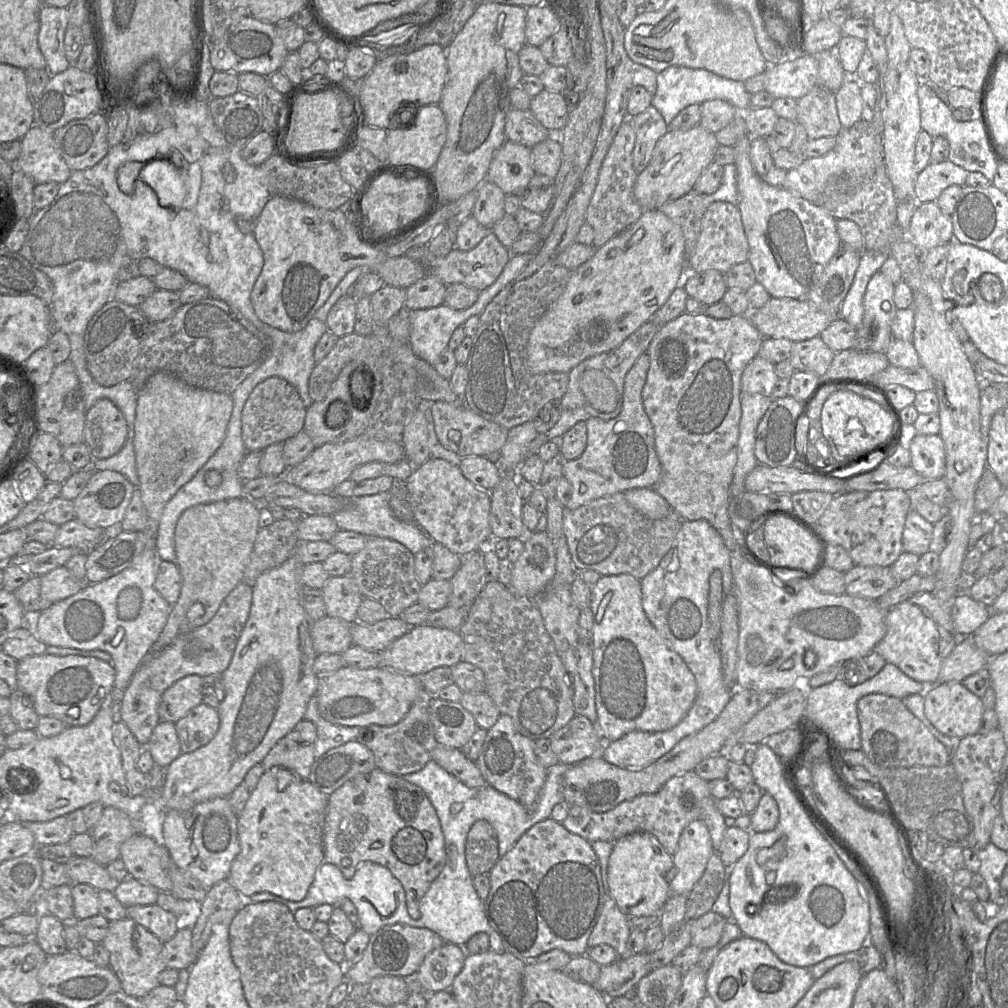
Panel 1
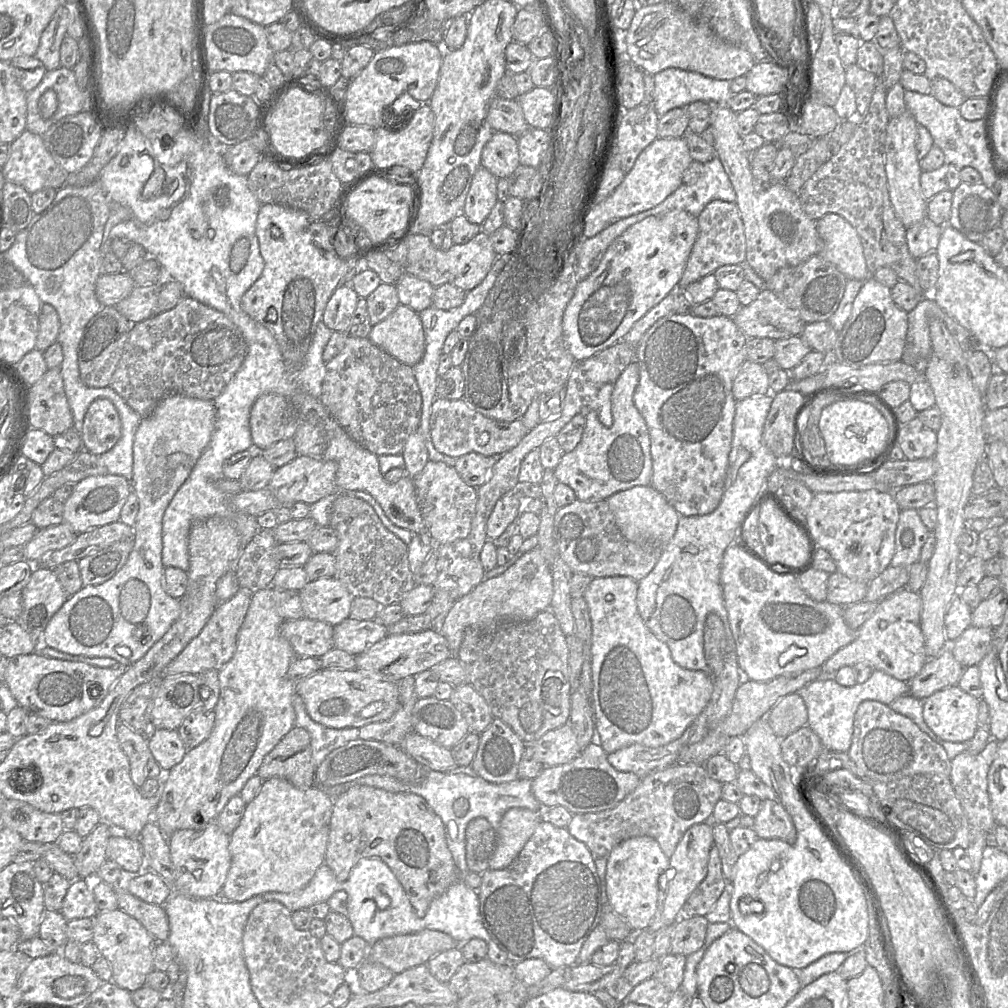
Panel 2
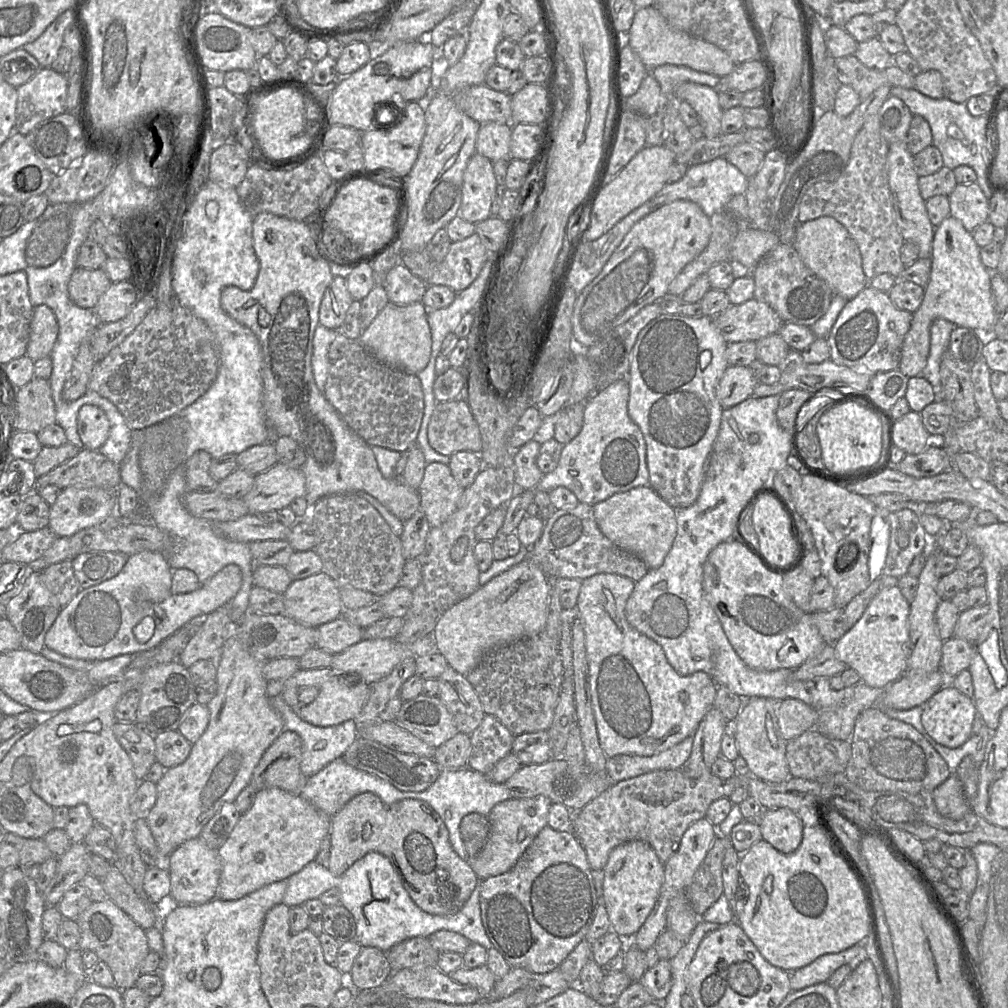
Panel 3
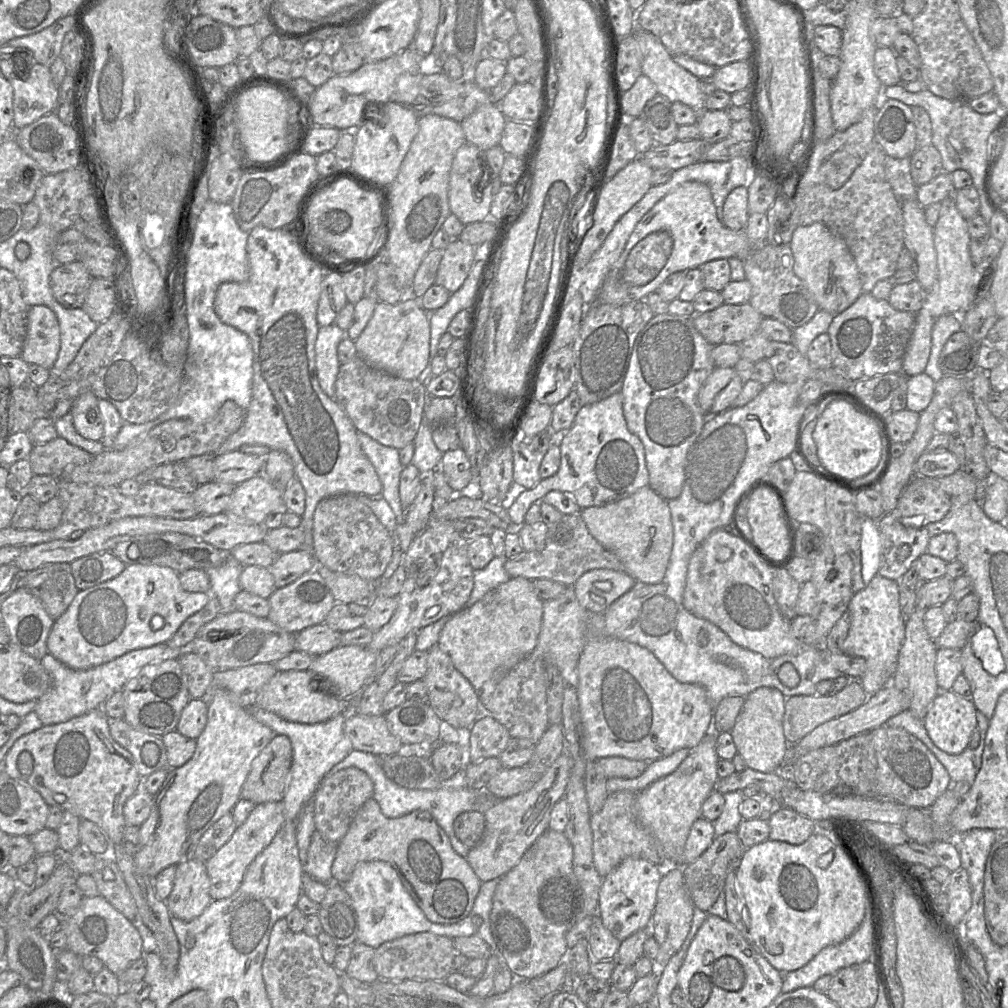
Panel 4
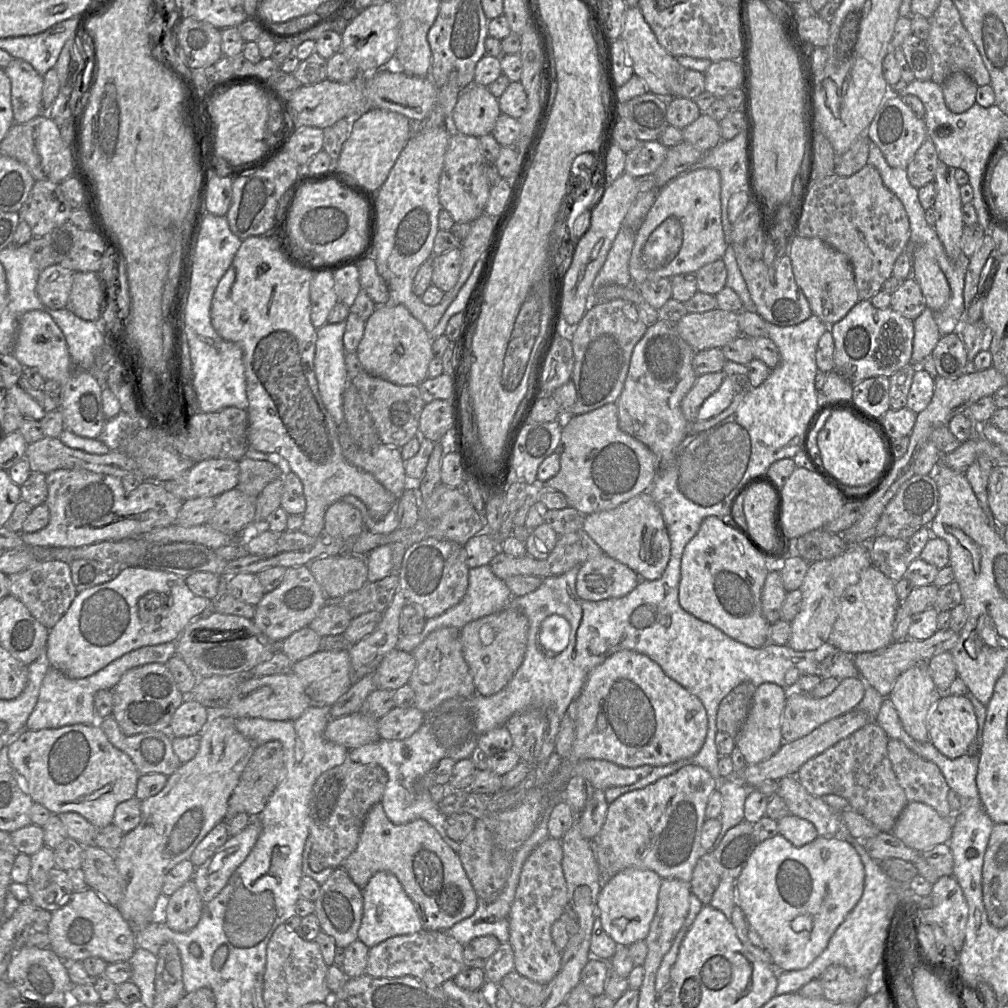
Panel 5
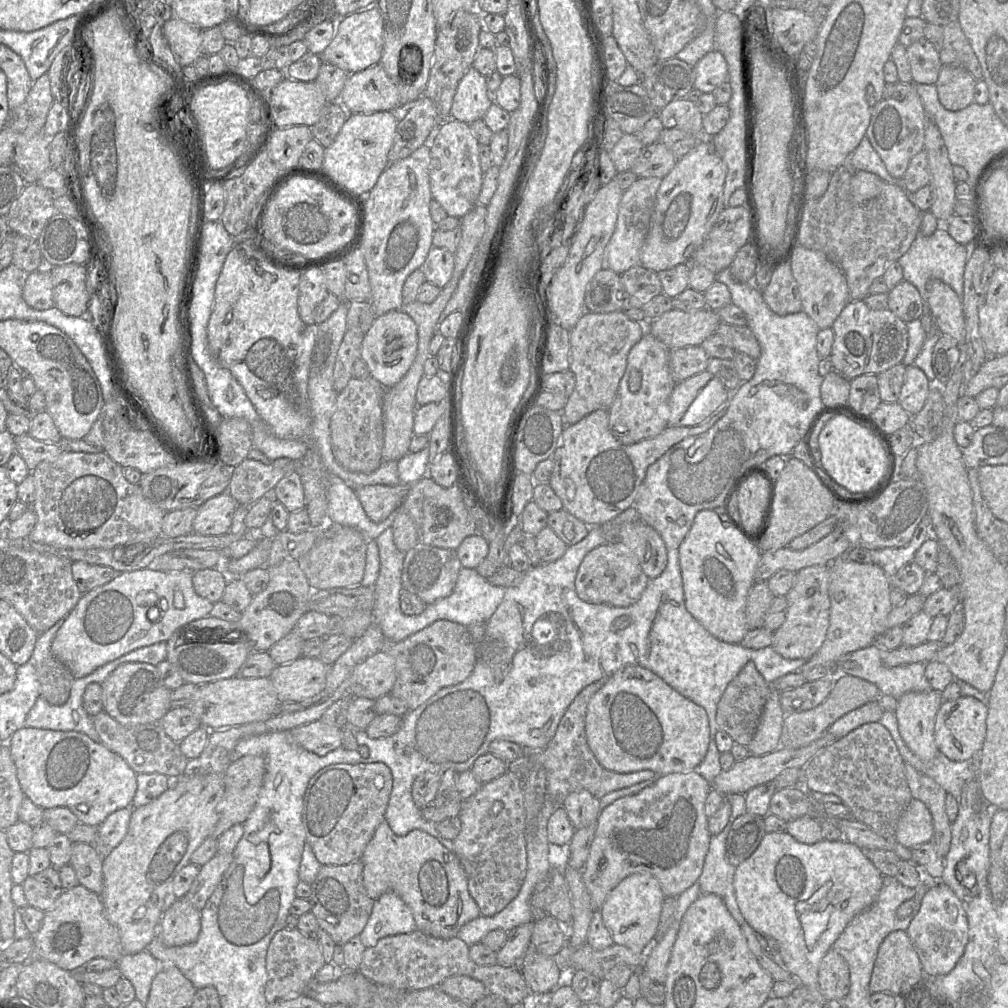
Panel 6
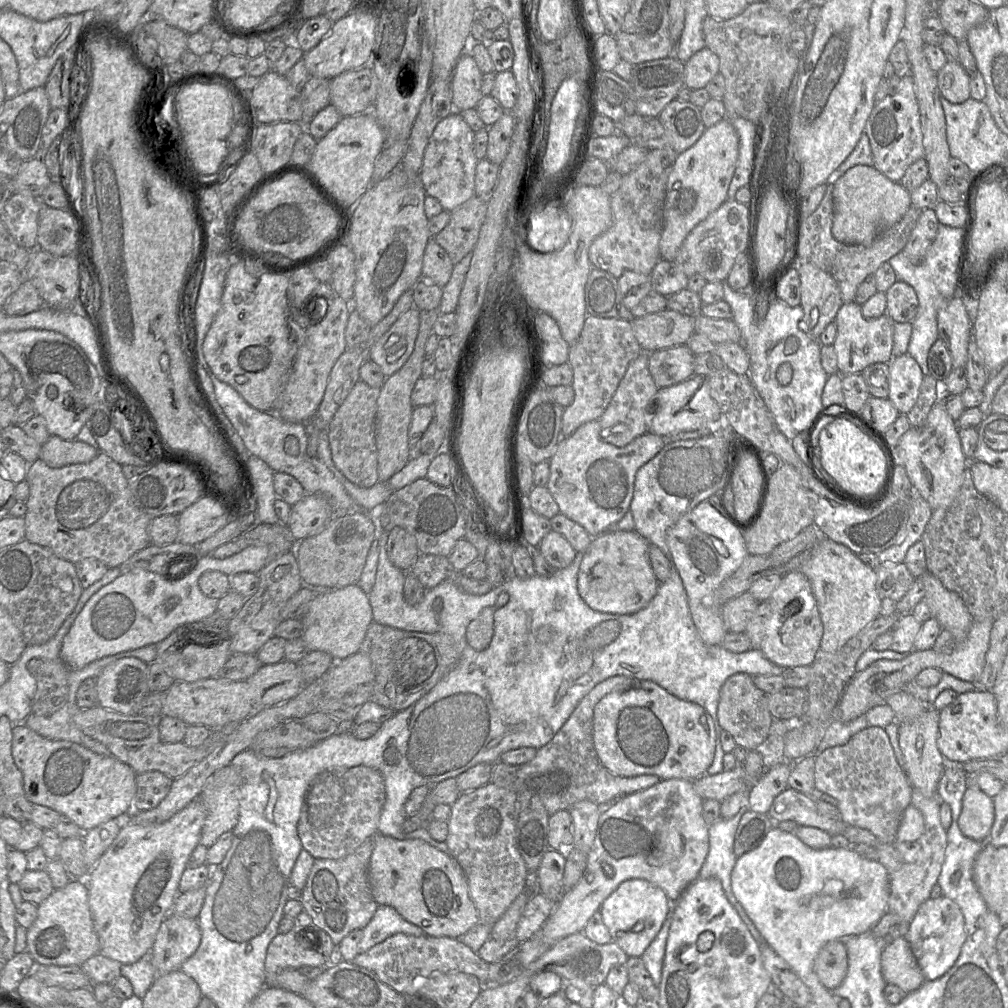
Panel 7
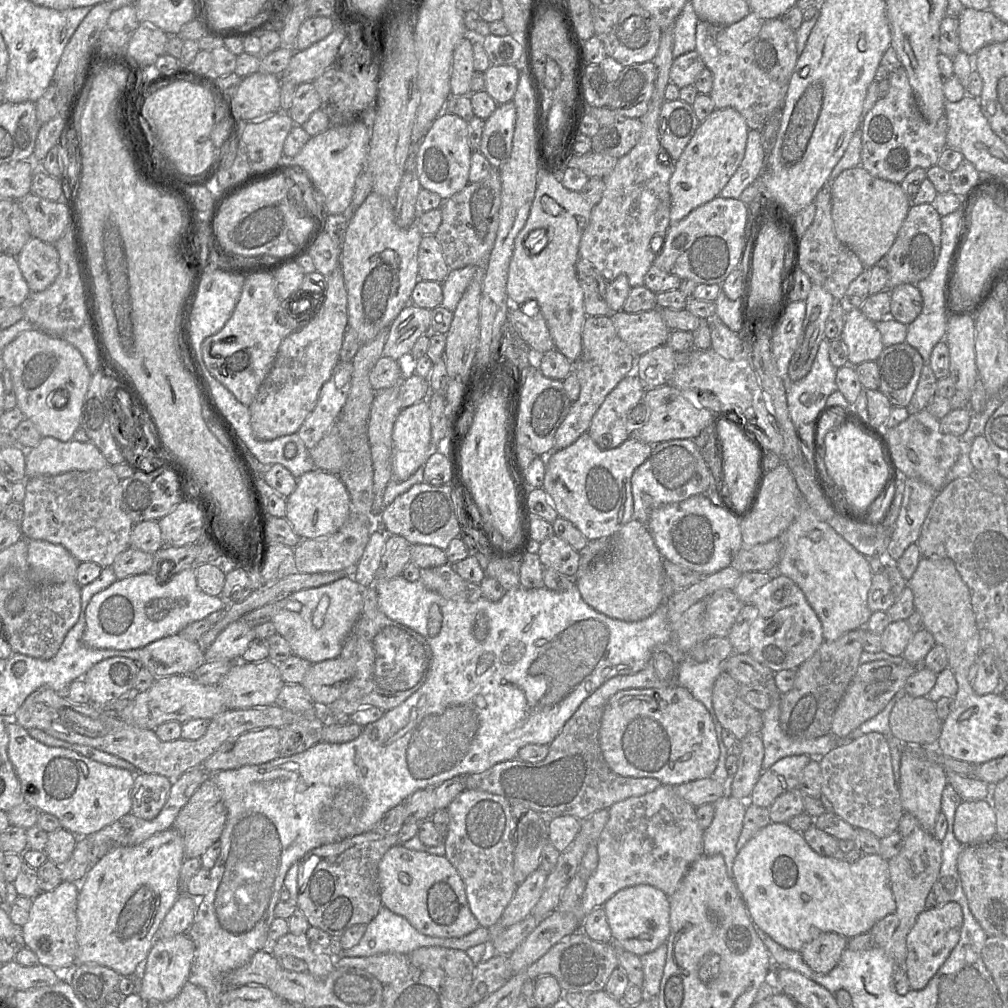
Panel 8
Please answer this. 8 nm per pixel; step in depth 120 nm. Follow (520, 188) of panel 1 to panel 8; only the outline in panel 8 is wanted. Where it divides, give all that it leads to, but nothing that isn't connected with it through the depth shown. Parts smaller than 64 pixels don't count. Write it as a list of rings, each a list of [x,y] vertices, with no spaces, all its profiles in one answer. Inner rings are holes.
[[[463,38],[456,46],[451,65],[450,89],[453,95],[470,95],[470,82],[474,73],[471,42]]]

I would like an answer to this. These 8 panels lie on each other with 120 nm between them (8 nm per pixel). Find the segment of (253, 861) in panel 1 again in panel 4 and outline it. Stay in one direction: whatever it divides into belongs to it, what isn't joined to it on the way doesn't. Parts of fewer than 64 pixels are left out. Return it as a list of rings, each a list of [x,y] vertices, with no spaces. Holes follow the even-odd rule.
[[[266,802],[255,805],[247,819],[236,828],[231,838],[205,864],[210,879],[209,893],[212,900],[225,899],[235,893],[248,866],[270,844],[282,824],[281,802]]]

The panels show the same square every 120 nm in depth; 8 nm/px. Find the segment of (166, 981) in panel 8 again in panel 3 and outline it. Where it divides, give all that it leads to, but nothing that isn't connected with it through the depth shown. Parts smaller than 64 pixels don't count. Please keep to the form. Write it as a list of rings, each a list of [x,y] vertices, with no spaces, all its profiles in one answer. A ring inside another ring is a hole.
[[[196,837],[183,842],[167,858],[167,870],[170,875],[170,896],[174,904],[199,905],[207,903],[218,895],[218,885],[222,871],[218,851],[210,848]]]

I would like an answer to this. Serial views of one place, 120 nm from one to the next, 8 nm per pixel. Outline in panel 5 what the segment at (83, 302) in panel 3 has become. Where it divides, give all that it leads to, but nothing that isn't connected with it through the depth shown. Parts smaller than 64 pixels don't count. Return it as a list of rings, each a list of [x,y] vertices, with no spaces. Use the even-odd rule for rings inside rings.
[[[54,264],[39,274],[36,293],[40,301],[53,310],[68,307],[68,300],[74,281],[74,272]]]

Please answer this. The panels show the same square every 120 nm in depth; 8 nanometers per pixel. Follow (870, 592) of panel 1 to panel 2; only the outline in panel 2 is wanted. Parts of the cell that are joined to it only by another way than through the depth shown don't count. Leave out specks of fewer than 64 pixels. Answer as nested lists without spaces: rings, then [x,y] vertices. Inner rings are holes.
[[[839,572],[829,574],[827,600],[840,606],[855,604],[864,600],[869,583],[852,580]]]

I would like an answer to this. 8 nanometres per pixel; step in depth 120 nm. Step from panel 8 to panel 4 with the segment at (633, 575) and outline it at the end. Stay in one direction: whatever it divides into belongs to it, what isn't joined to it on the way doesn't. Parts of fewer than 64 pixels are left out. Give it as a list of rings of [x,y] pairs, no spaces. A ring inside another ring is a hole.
[[[611,569],[585,572],[573,584],[579,604],[593,613],[602,613],[621,595],[629,591],[636,580],[628,573]]]

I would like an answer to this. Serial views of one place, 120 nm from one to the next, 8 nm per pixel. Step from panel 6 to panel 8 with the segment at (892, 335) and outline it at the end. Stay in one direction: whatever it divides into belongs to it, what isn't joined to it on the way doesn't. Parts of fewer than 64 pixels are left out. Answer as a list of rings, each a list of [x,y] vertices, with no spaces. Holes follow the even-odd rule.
[[[846,309],[840,340],[845,344],[847,350],[848,365],[853,367],[866,361],[876,361],[885,347],[876,323],[869,320],[860,309]]]

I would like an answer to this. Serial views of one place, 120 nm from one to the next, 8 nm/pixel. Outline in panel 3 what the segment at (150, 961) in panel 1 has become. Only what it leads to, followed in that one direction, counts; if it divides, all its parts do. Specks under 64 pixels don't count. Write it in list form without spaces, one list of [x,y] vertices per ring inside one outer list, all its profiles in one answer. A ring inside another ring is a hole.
[[[111,899],[92,902],[76,921],[80,928],[79,949],[93,951],[110,968],[115,987],[125,990],[135,986],[141,975],[140,965],[150,949],[145,930],[119,908]]]

